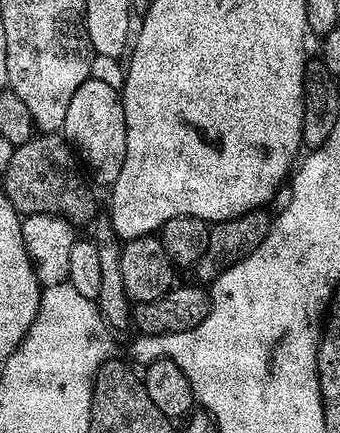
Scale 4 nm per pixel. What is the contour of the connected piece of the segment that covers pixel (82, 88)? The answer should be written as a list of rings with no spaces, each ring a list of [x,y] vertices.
[[[90,77],[79,85],[67,107],[61,130],[78,158],[91,167],[94,181],[105,189],[112,188],[126,159],[126,117],[120,92],[103,79]]]

